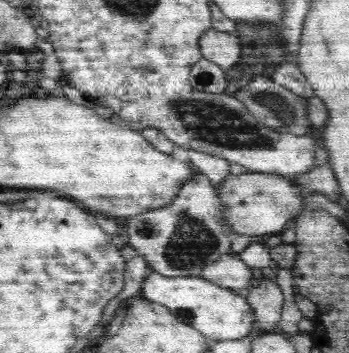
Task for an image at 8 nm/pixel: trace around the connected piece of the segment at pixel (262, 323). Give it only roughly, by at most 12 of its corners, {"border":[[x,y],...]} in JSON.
{"border":[[277,280],[249,286],[257,313],[256,332],[271,331],[282,316],[285,296]]}

